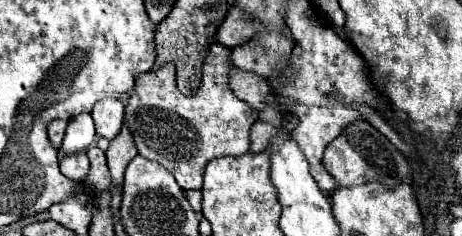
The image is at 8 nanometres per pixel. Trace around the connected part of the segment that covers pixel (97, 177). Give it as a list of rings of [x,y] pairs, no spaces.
[[[90,146],[86,150],[86,154],[90,158],[90,172],[88,172],[86,182],[92,184],[96,192],[104,192],[112,184],[110,170],[108,170],[108,164],[106,164],[106,154],[96,146]]]

